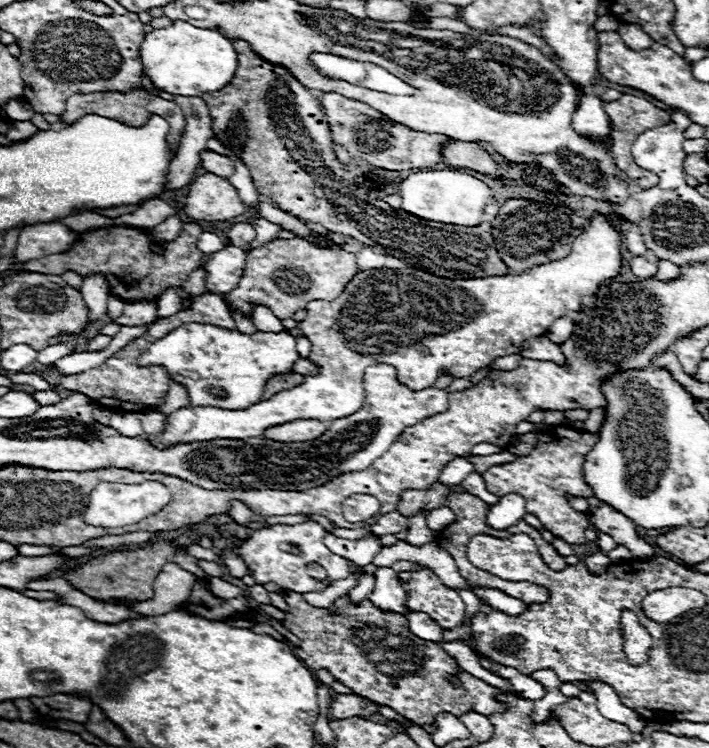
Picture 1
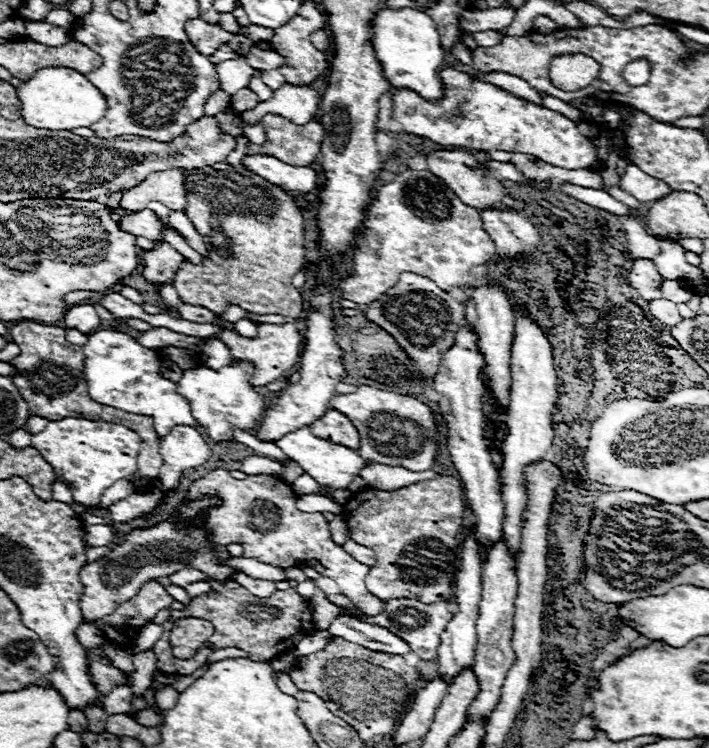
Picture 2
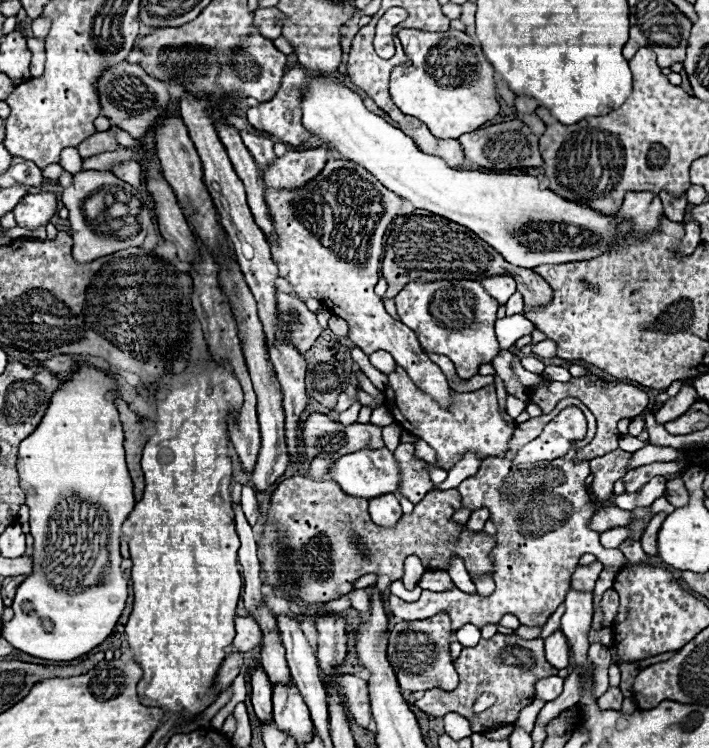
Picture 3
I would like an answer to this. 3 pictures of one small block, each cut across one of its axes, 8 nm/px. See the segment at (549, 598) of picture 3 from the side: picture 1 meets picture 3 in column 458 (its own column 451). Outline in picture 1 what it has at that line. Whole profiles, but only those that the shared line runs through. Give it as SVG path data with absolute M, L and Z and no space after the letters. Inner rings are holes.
M434 482L432 488L428 490L406 490L402 492L400 496L400 502L398 502L398 512L406 518L418 514L420 510L436 510L436 508L442 508L444 506L444 500L450 492L466 492L460 484L456 486L446 486L446 484L440 484L440 482ZM432 570L400 572L402 588L408 592L408 608L426 612L442 628L454 628L464 620L464 602L458 592L446 588Z

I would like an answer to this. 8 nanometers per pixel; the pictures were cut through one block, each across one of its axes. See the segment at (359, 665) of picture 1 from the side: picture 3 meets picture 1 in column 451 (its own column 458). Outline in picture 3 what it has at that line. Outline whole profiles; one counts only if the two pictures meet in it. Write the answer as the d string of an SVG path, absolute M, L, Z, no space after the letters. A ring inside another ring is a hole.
M496 634L492 638L480 638L478 646L462 648L460 656L454 660L454 666L460 674L460 682L454 690L444 692L440 688L426 690L420 700L416 700L416 708L430 716L444 716L448 712L458 712L470 720L474 732L486 732L496 724L512 724L518 718L518 712L534 700L534 684L544 678L558 674L554 666L550 666L544 658L544 640L524 640L516 634ZM484 694L496 696L496 702L486 708L482 714L474 714L474 702Z

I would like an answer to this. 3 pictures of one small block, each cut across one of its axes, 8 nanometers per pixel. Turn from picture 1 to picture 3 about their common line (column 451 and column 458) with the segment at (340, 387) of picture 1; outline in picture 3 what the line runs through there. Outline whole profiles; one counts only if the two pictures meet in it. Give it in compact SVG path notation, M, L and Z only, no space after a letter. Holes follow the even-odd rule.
M436 280L436 282L426 282L426 284L408 282L396 294L394 300L396 300L400 320L408 322L408 328L412 328L418 334L422 348L430 354L448 356L454 362L458 376L464 380L476 376L478 368L482 364L492 362L492 358L500 350L500 344L494 336L494 322L496 322L498 304L496 304L496 300L492 300L492 296L488 296L488 292L484 292L482 284L476 280Z

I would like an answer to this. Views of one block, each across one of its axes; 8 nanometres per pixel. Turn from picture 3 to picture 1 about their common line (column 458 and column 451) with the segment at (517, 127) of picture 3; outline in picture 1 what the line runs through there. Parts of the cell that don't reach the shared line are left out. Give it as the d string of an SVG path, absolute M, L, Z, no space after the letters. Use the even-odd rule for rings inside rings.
M328 92L322 98L324 114L328 120L328 128L332 132L332 140L342 144L352 156L364 158L366 162L386 168L386 170L412 170L412 168L428 168L438 162L442 162L442 146L448 142L454 142L448 136L442 134L424 134L406 128L404 124L398 124L390 120L388 116L382 116L378 110L370 108L368 104L358 104L356 100L344 98L340 94ZM384 132L384 134L376 134Z

